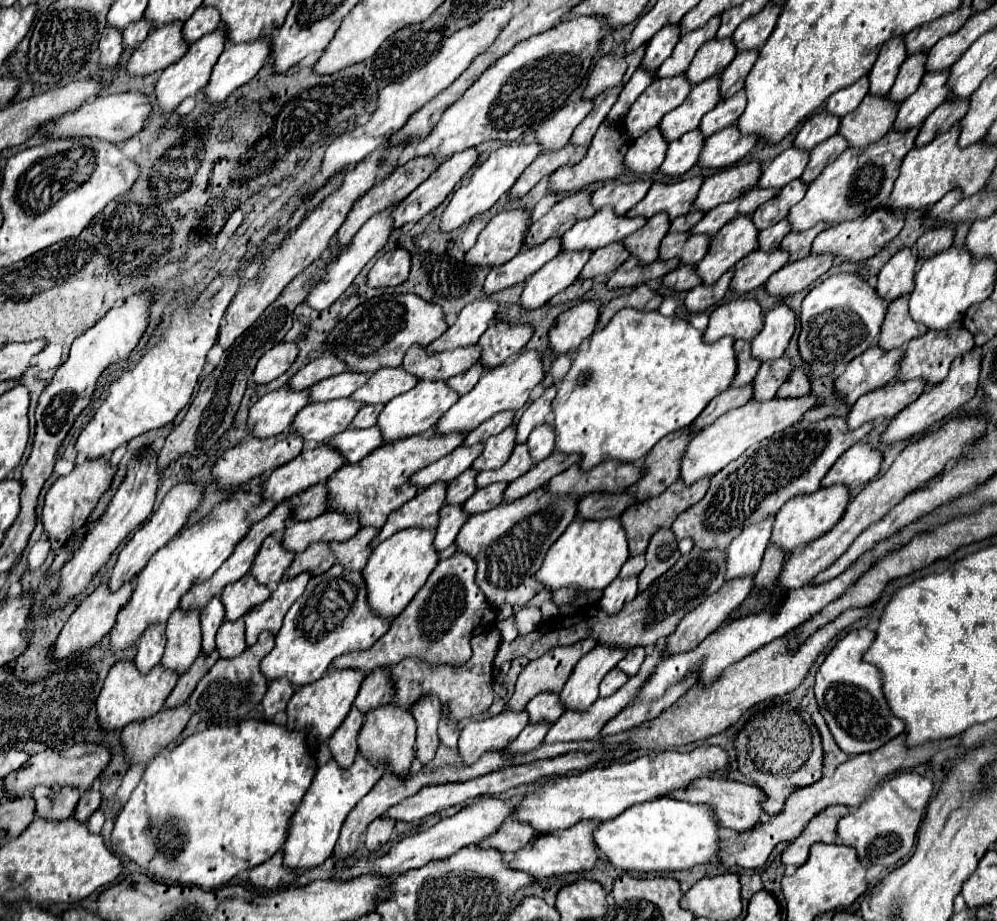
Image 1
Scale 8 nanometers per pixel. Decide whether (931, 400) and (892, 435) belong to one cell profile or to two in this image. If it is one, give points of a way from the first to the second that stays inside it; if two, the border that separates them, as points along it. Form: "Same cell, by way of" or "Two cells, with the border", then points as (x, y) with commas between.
Same cell, by way of (915, 417)

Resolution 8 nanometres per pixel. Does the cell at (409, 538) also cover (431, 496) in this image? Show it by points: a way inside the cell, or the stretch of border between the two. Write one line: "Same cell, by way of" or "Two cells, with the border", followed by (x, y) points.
Two cells, with the border (374, 547), (394, 535), (394, 533), (409, 529), (410, 527), (437, 528)

